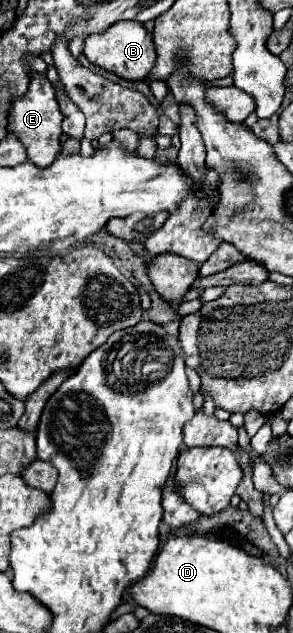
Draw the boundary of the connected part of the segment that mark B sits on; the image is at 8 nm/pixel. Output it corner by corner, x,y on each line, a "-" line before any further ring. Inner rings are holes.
116,22
114,26
110,26
106,32
96,34
96,36
88,36
84,42
84,56
108,70
114,72
118,78
130,80
130,82
138,82
138,80
146,80
150,70
154,68
156,62
156,48
154,48
154,40
152,40
152,32
148,32
144,28
144,24
140,22

